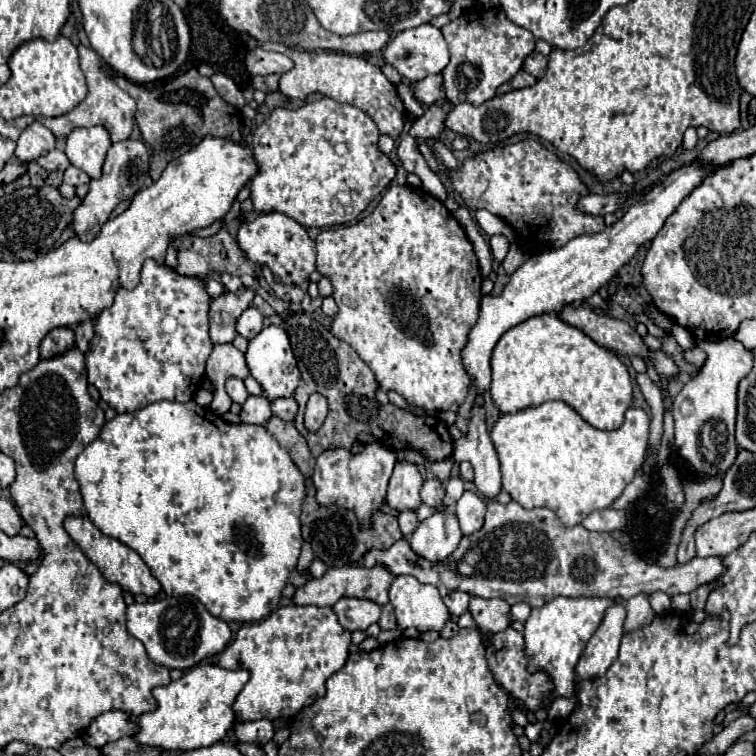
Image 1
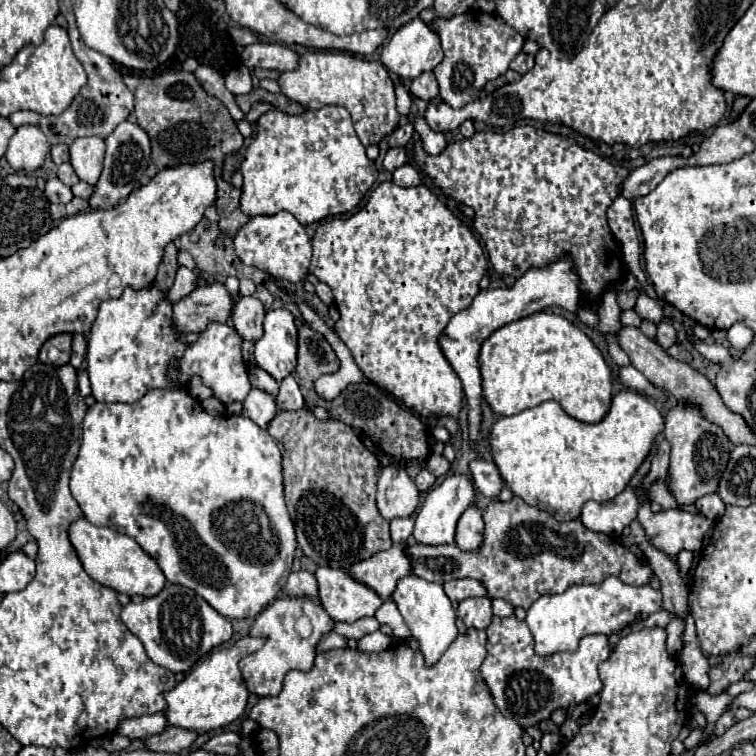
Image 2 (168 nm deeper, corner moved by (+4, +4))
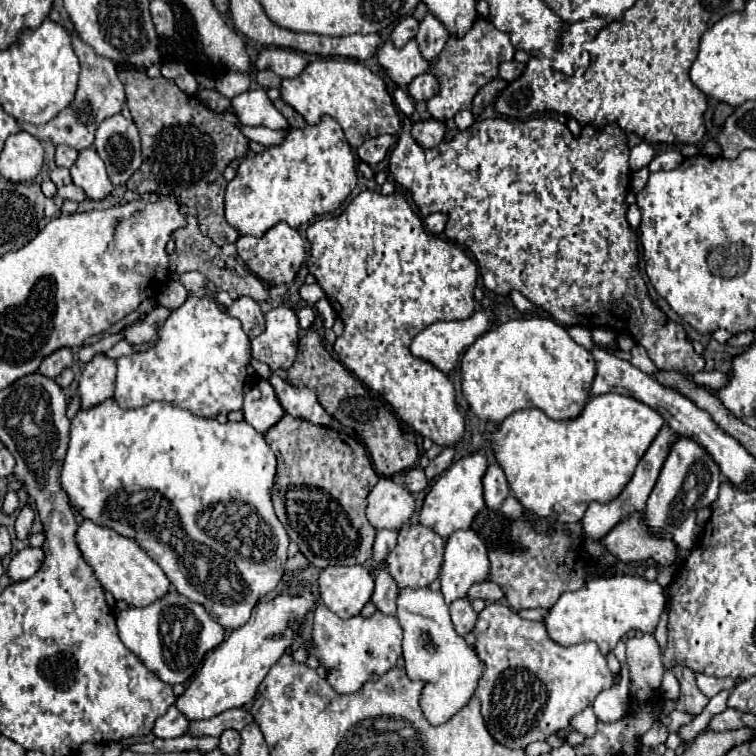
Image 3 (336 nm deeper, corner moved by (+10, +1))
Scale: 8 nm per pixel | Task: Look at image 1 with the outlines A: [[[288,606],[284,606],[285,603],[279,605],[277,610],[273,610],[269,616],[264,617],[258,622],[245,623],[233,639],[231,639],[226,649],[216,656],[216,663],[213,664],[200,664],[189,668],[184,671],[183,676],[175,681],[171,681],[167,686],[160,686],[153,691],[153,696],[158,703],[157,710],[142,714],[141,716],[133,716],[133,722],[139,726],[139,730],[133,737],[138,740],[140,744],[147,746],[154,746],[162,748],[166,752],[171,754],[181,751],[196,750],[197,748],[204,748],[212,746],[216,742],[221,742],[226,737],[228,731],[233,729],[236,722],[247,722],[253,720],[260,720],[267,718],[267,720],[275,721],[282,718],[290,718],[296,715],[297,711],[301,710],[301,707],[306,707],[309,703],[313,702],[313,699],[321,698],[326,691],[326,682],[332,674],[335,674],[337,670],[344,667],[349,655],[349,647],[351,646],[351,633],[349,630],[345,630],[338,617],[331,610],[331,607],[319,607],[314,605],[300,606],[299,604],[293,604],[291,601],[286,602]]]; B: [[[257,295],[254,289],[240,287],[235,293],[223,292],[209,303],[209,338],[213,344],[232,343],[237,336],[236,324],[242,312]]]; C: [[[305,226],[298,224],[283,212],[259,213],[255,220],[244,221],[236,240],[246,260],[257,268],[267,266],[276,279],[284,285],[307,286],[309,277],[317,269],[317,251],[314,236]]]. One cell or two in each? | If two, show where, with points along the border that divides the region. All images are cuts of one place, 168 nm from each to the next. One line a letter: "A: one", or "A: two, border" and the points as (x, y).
A: two, border (216, 663), (228, 669), (245, 668), (249, 672), (247, 681), (232, 704), (236, 721)
B: one
C: one

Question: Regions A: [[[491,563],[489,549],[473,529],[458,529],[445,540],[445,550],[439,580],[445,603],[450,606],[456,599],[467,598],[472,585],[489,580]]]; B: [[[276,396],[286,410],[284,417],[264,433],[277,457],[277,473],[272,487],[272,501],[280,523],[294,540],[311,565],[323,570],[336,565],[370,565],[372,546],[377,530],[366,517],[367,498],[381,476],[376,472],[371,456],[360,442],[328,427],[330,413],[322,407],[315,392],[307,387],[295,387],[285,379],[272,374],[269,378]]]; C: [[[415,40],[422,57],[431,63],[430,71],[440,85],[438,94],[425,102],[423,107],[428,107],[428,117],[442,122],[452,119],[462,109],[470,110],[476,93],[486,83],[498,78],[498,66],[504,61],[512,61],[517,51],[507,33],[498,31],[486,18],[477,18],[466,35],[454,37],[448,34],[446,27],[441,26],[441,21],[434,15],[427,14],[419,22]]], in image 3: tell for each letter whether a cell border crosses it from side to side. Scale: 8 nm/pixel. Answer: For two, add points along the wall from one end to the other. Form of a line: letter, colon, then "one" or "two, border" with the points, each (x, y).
A: one
B: two, border (286, 414), (288, 413), (313, 424), (327, 427)
C: two, border (451, 36), (441, 50), (431, 64)

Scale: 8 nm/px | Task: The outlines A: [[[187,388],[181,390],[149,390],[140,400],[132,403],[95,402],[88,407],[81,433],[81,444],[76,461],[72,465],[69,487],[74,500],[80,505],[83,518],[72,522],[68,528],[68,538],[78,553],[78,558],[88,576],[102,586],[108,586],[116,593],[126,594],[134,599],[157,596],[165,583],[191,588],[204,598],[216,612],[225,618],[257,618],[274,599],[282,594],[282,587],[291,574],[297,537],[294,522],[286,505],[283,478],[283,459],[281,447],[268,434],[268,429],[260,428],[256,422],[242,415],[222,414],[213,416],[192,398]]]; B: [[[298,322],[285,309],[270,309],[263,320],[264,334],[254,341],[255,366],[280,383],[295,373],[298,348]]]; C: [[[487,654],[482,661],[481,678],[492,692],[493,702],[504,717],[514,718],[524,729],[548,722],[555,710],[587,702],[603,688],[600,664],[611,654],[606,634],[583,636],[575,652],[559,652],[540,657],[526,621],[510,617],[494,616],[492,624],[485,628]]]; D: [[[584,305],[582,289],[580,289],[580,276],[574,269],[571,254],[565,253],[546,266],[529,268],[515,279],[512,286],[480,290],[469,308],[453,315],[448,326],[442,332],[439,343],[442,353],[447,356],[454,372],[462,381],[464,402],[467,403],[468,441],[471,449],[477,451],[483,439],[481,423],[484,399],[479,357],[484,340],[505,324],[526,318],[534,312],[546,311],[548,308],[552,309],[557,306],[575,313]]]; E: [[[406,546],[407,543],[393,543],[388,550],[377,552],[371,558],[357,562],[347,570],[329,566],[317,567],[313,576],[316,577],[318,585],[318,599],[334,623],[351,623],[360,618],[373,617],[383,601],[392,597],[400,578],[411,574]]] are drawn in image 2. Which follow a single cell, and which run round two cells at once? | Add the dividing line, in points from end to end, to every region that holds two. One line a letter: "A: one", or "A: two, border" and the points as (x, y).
A: two, border (83, 518), (96, 525), (107, 525), (129, 535), (155, 560), (167, 581)
B: one
C: one
D: one
E: two, border (346, 570), (355, 579), (367, 585), (382, 601)

